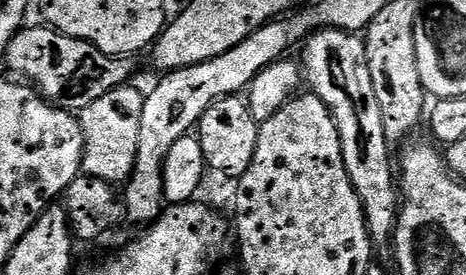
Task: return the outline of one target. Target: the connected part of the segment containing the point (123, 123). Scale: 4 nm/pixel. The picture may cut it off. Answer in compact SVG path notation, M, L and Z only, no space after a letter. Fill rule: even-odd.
M127 83L108 91L108 95L100 95L96 103L80 110L80 120L84 131L82 173L85 176L104 179L111 183L122 183L129 178L136 163L136 147L140 144L140 114L144 111L145 102L146 93L138 90L134 83Z

